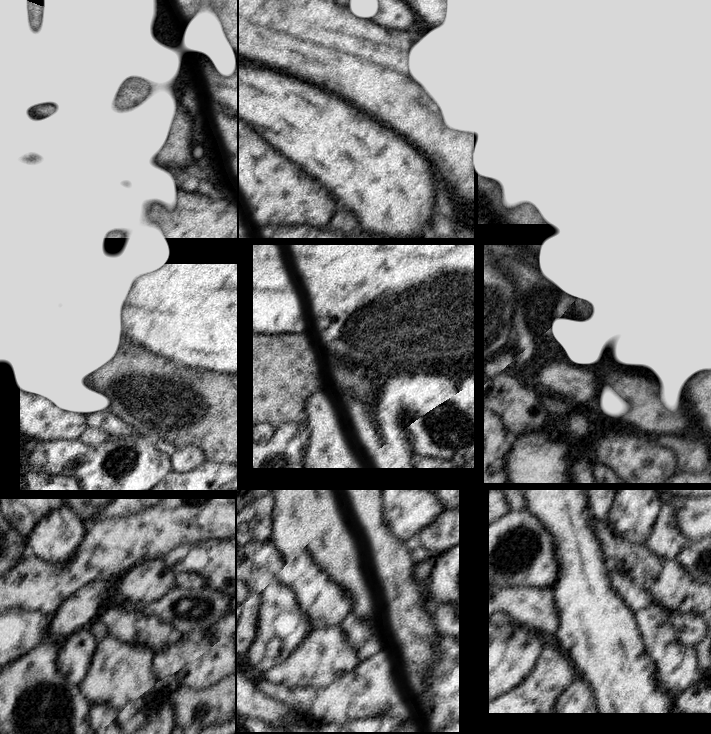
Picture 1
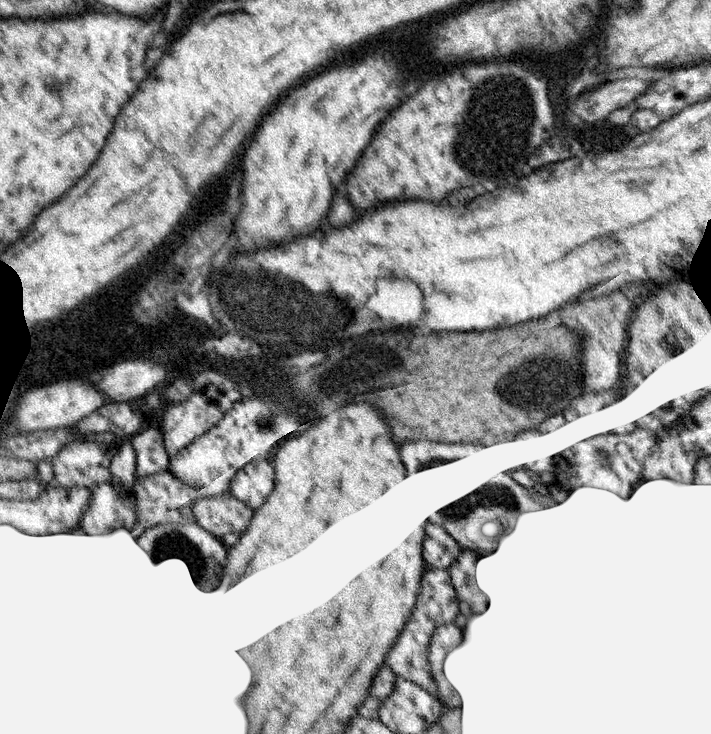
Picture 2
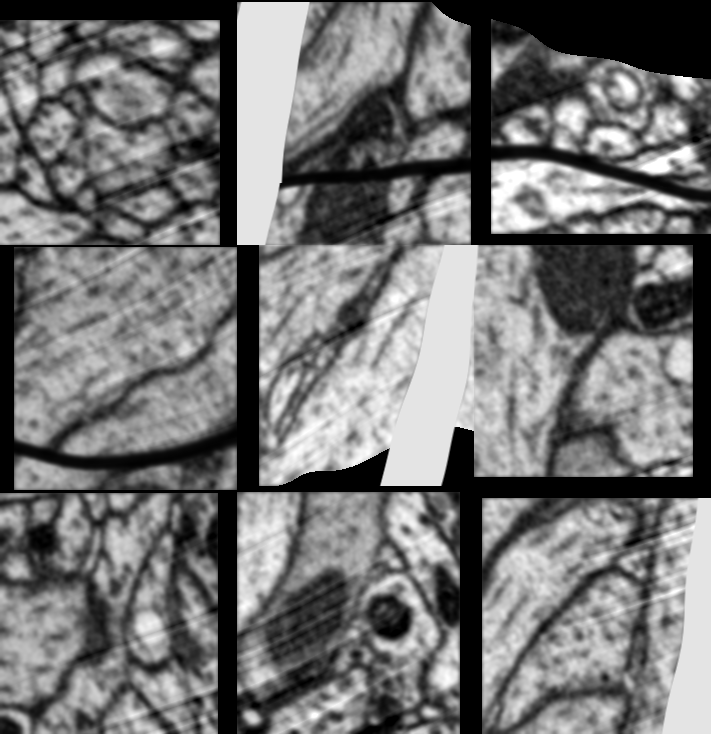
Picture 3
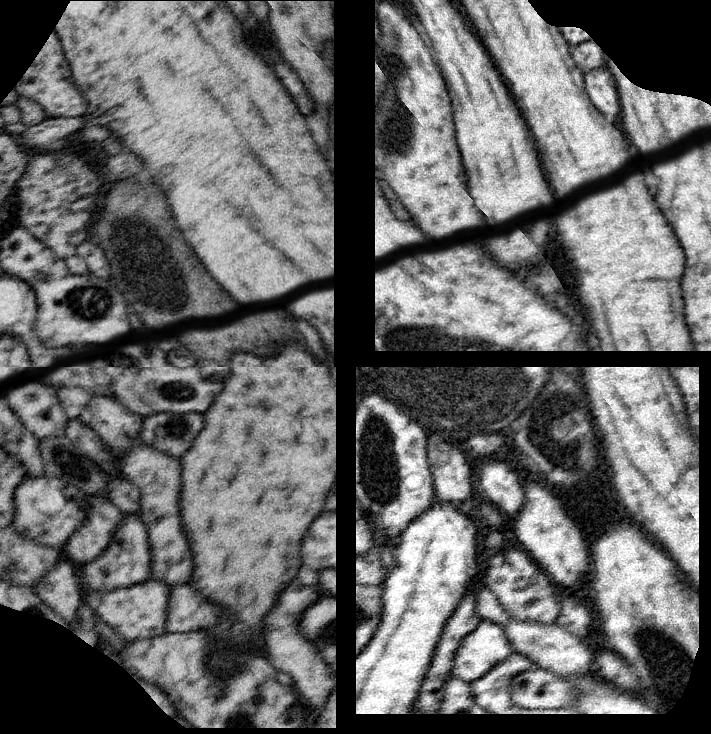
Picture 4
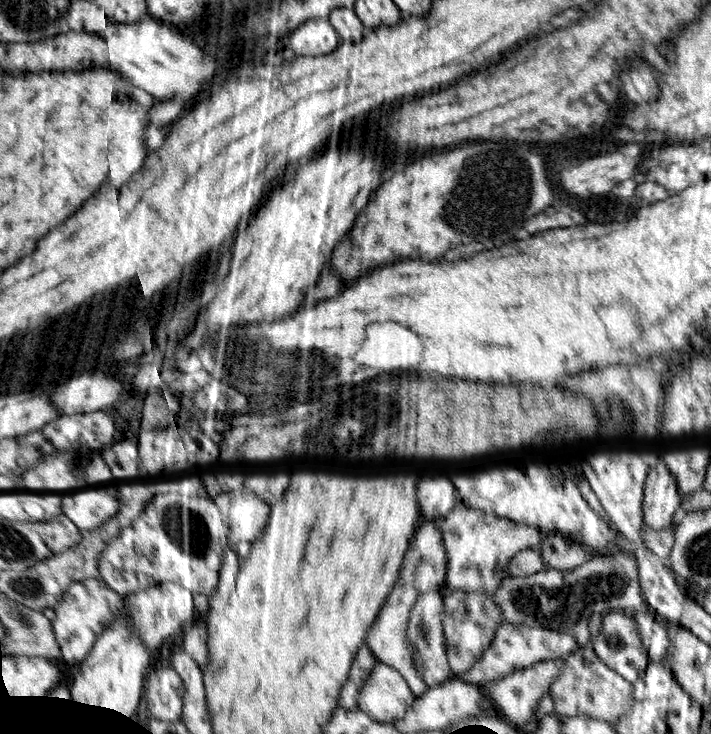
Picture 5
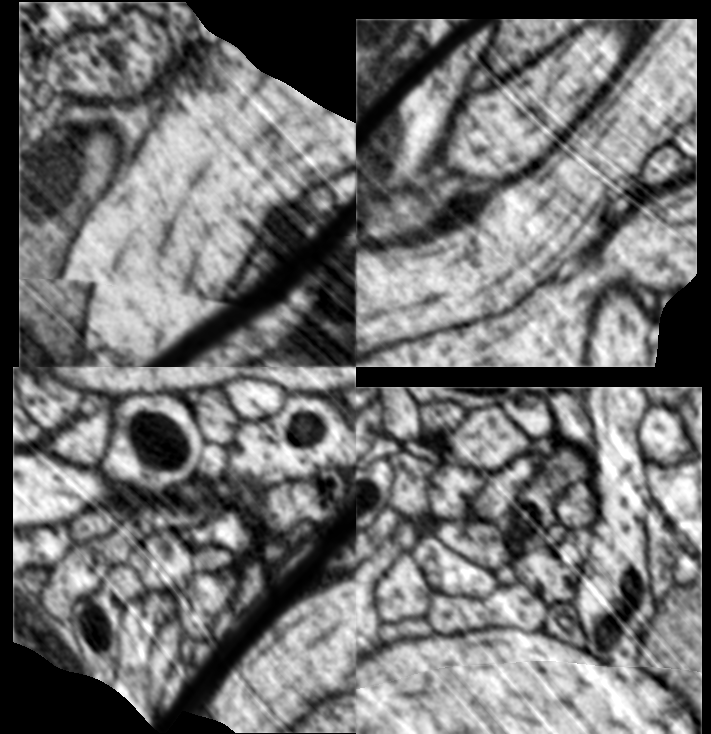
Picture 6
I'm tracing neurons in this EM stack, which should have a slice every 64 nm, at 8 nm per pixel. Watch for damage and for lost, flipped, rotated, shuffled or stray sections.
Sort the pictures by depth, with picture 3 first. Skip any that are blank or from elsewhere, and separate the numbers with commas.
3, 4, 1, 6, 2, 5

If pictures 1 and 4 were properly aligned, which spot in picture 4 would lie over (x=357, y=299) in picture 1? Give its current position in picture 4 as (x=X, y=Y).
(x=414, y=317)

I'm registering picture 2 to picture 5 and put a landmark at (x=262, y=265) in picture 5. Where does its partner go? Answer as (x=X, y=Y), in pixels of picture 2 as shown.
(x=269, y=193)

